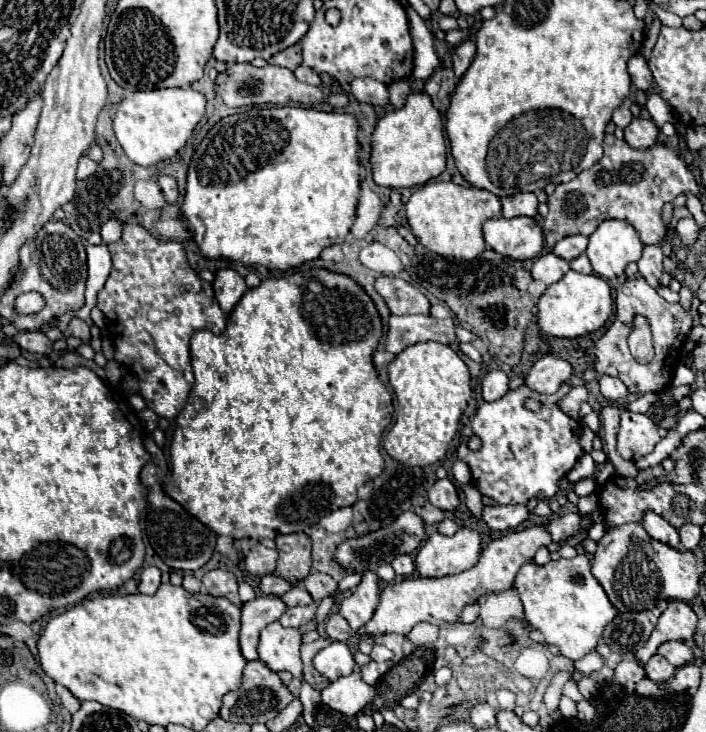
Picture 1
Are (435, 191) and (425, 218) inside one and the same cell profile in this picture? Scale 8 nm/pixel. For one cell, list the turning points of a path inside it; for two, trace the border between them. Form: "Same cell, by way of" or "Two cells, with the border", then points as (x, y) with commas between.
Same cell, by way of (429, 215)

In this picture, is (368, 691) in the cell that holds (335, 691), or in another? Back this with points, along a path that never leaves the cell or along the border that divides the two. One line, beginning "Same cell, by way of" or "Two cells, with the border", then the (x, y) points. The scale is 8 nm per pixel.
Same cell, by way of (352, 688)

